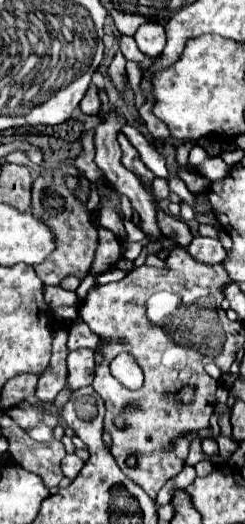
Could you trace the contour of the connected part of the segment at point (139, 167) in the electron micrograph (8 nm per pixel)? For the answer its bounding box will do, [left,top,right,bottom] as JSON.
[117,133,155,185]

